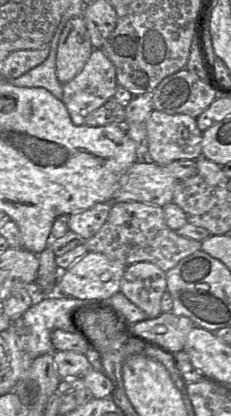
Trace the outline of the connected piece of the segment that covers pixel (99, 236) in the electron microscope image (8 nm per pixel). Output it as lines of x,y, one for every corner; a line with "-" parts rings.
113,202
106,222
84,244
88,252
104,254
127,266
150,262
165,273
182,259
201,250
200,241
182,237
167,226
163,207
138,202

